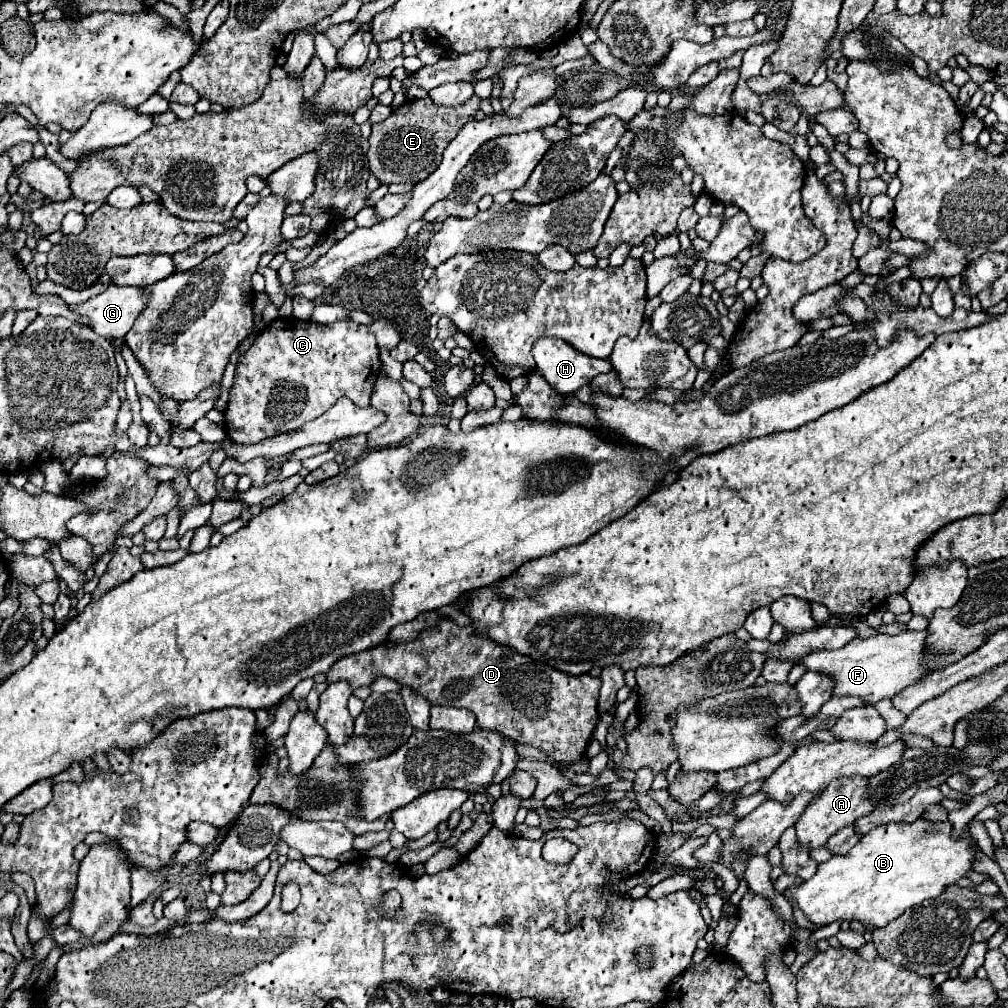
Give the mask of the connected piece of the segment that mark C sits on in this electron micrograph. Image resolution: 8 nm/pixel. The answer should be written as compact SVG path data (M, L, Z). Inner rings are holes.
M295 317L275 319L239 357L225 409L227 435L235 443L259 443L319 417L341 397L349 397L357 407L367 407L379 373L379 347L367 325L353 321L319 325Z

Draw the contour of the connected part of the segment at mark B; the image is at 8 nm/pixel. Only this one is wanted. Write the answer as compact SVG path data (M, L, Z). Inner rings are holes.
M917 819L915 823L889 823L875 827L847 855L835 855L829 861L819 863L817 873L811 879L787 887L783 895L795 909L803 911L815 927L823 927L833 921L861 921L863 925L877 929L897 919L905 909L919 905L925 899L939 897L947 885L955 883L959 877L965 877L973 863L969 837L971 835L965 833L961 841L953 841L949 821L933 823Z

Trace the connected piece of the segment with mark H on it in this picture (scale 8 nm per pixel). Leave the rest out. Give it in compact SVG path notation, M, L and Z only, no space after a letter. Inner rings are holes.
M551 337L537 339L533 343L533 357L535 357L539 373L561 395L575 393L579 387L589 385L591 379L597 377L599 373L609 373L611 371L611 361L609 359L597 359L597 357L589 357L585 353L579 353L569 343L565 343L563 339L551 339Z

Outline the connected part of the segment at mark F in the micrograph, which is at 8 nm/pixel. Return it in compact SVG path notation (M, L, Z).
M909 629L901 631L899 635L877 633L869 639L855 639L841 649L807 653L807 657L799 657L799 661L793 661L793 665L805 665L807 671L831 677L835 681L831 697L857 697L863 701L863 705L875 705L877 701L893 697L929 673L921 665L925 653L925 637L927 631Z

